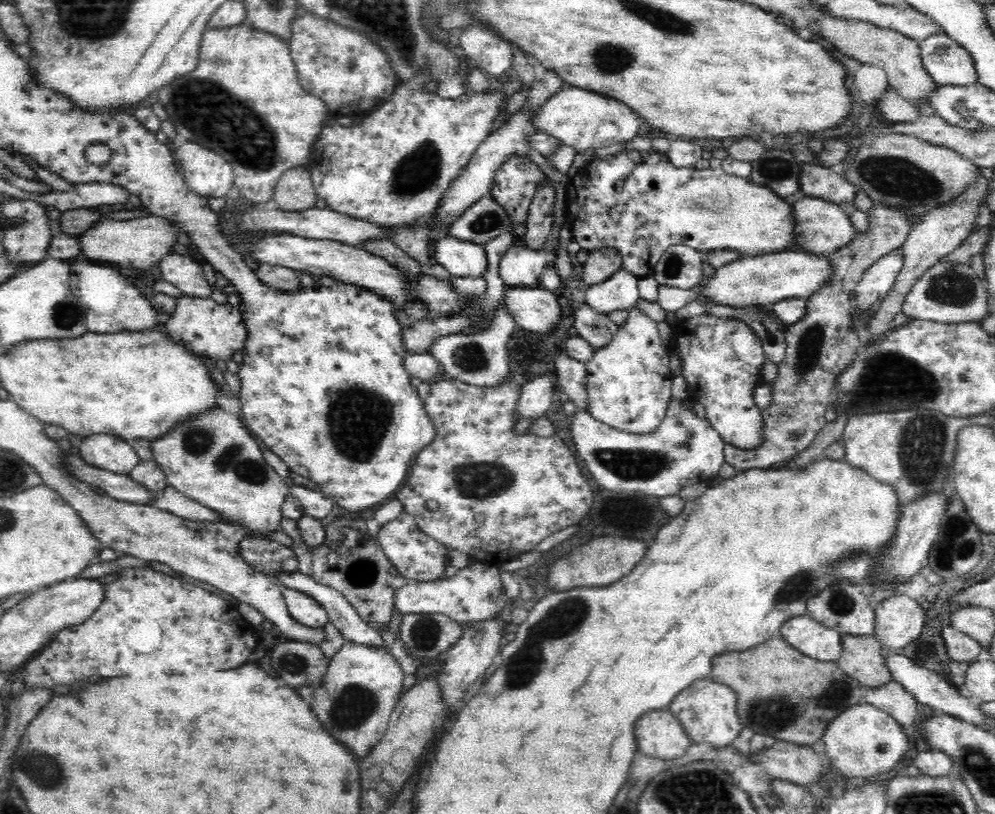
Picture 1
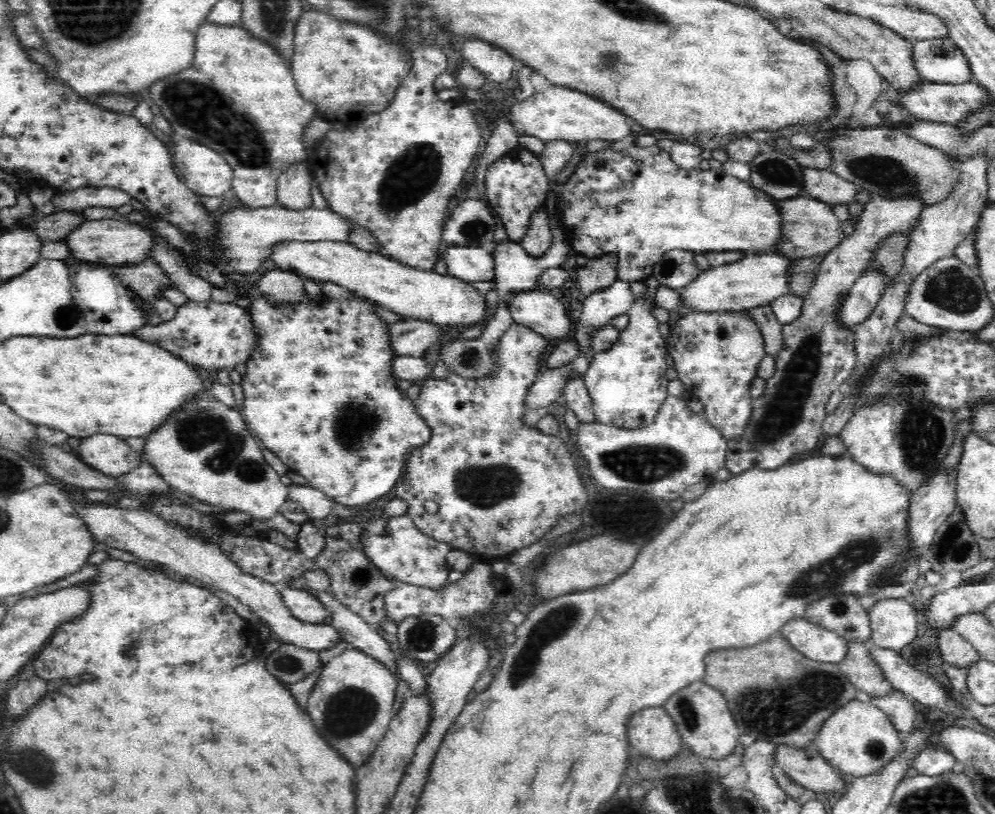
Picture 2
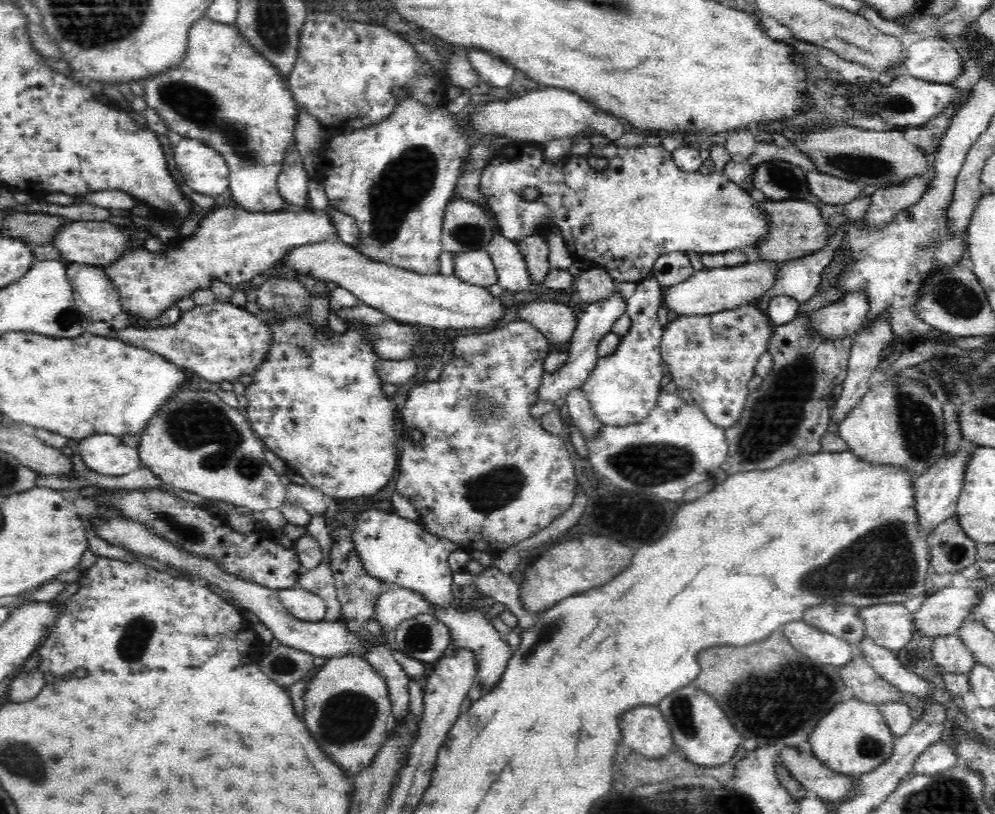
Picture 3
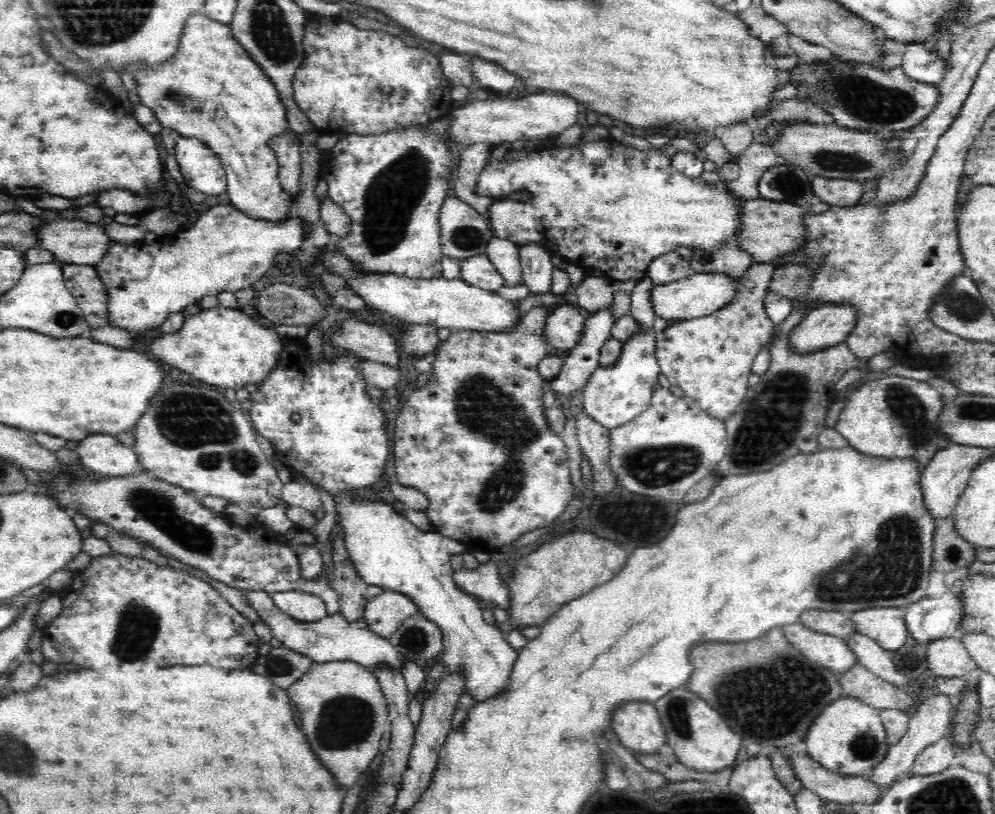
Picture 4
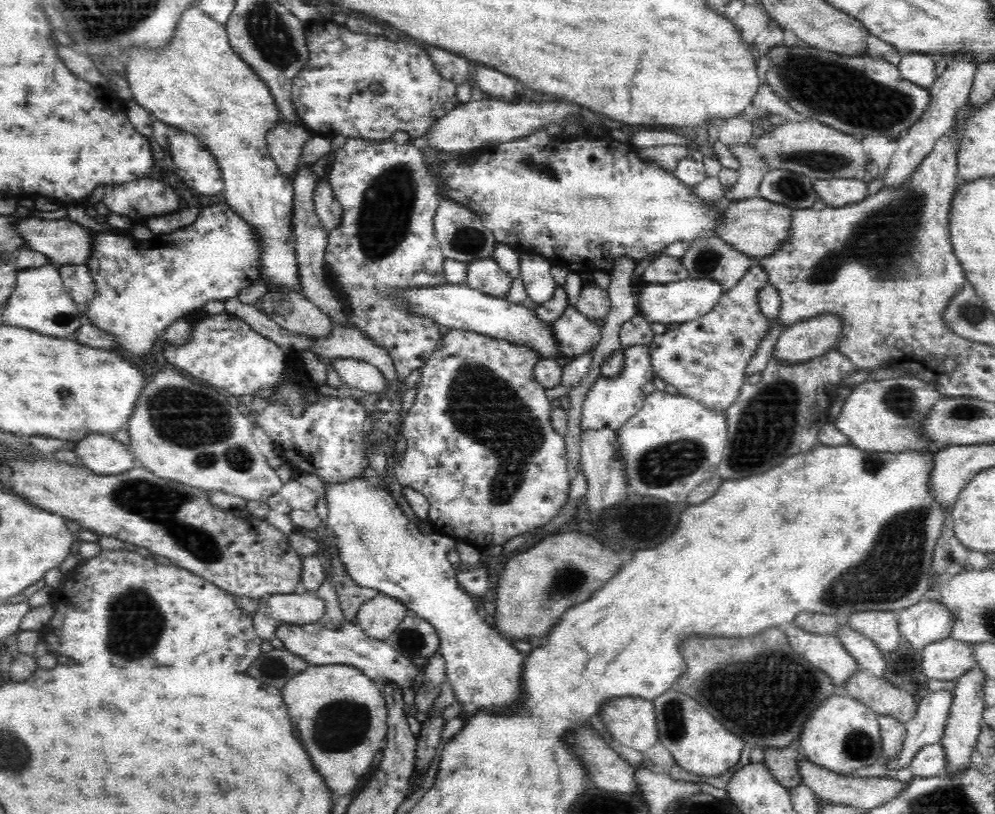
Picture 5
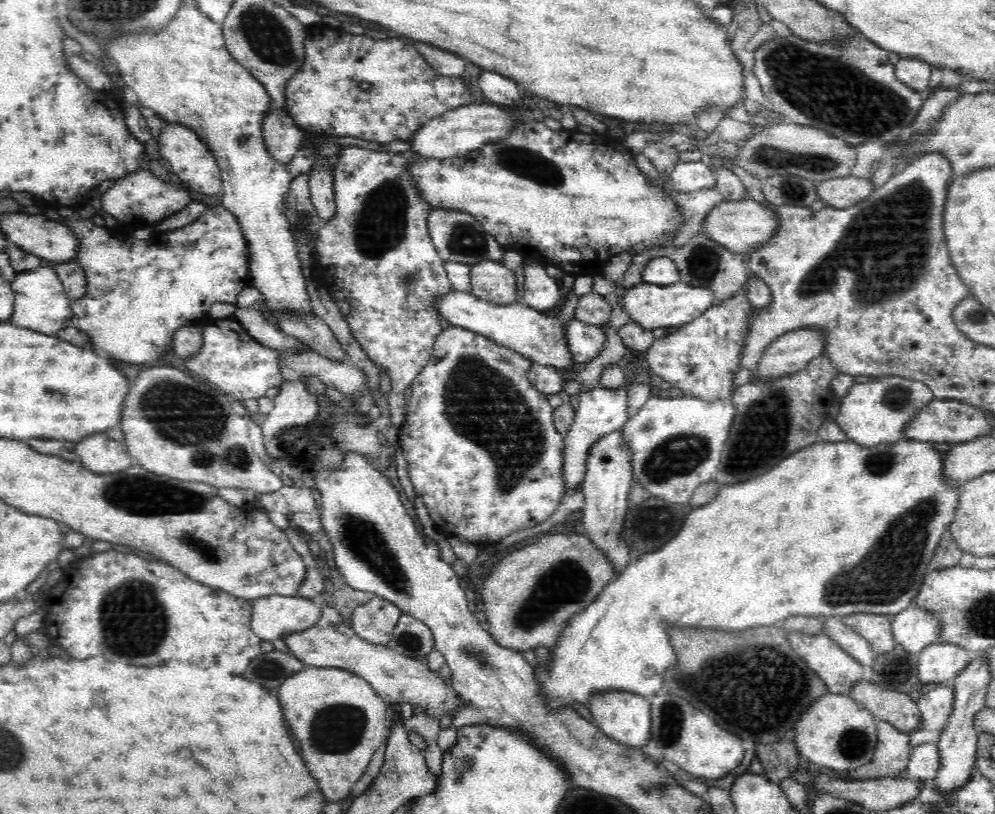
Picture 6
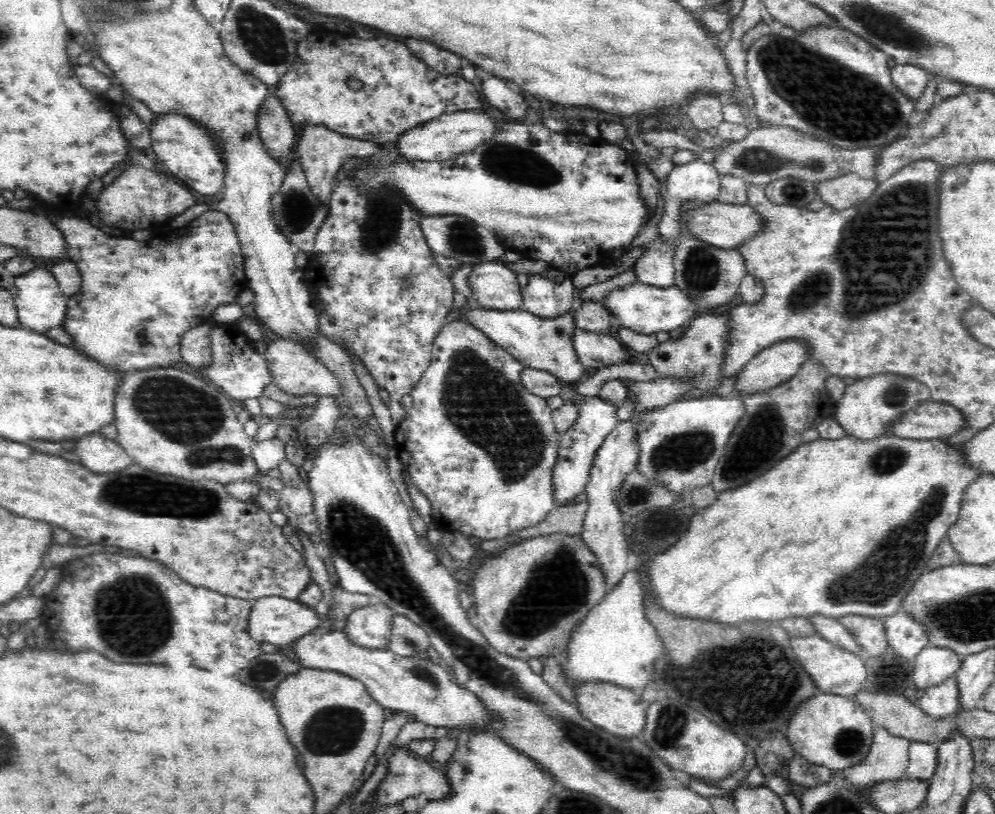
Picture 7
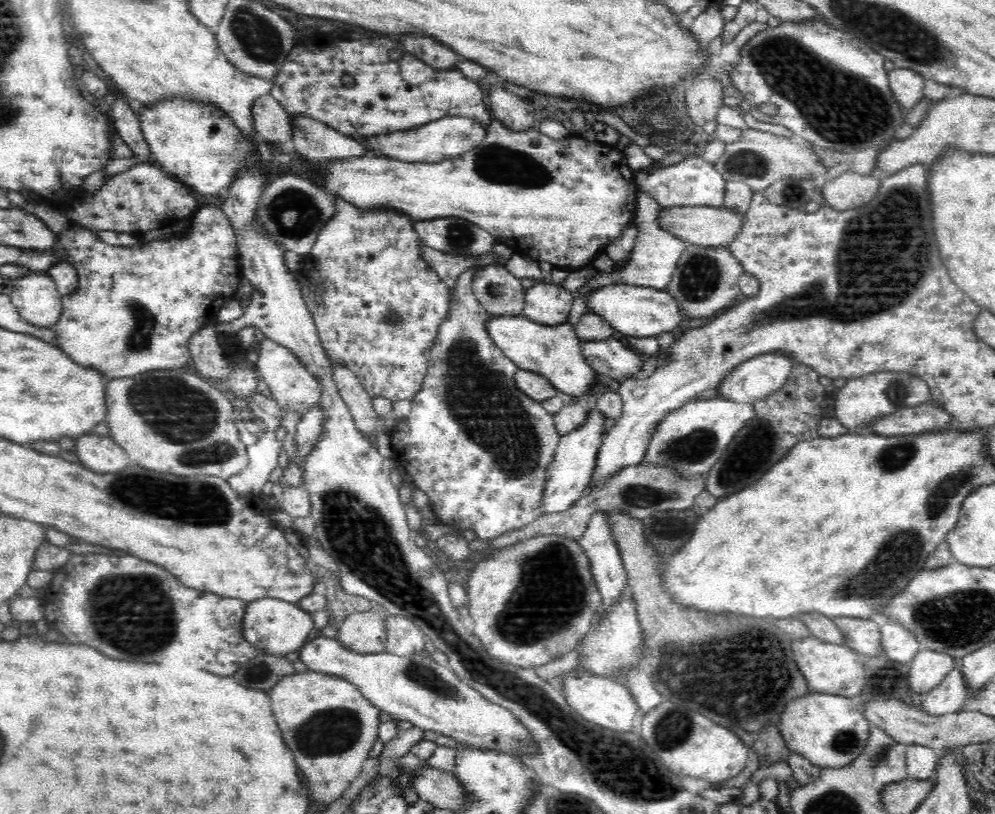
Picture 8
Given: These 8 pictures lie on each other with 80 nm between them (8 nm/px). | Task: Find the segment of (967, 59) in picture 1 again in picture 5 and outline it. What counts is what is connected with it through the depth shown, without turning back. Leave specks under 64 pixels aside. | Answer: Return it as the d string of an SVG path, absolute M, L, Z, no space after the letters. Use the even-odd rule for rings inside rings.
M928 53L901 54L898 65L900 75L906 81L914 82L917 86L930 89L936 77L936 62Z

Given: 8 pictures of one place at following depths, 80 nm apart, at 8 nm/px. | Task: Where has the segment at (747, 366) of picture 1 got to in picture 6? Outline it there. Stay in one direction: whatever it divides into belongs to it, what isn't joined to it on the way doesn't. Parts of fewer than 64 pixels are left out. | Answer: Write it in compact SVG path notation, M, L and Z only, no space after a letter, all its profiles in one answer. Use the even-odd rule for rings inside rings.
M746 287L736 294L716 302L708 310L663 338L657 338L646 351L650 371L682 390L684 395L705 399L726 399L733 396L732 387L739 371L738 357L747 333L747 316L754 309Z

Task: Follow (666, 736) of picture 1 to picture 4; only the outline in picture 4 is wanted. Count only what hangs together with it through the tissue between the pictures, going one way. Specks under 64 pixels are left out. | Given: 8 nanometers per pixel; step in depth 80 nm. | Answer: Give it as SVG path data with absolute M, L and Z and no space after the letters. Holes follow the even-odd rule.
M634 701L624 704L620 710L614 712L612 728L625 748L630 748L639 753L657 754L657 750L666 744L662 721L659 719L659 713L654 703Z

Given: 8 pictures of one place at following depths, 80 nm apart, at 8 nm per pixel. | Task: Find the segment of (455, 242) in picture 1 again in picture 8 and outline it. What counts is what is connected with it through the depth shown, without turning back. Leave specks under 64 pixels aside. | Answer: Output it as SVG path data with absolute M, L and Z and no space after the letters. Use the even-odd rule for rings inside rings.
M486 265L474 268L472 288L490 315L520 316L525 307L525 290L520 280L505 266Z

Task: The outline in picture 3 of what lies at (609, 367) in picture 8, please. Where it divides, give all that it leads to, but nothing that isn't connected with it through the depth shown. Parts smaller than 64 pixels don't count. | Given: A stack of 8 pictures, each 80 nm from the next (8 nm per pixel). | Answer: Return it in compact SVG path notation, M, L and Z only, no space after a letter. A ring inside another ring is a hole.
M533 299L519 306L516 318L532 322L550 344L562 344L572 338L578 314L576 315L568 304Z

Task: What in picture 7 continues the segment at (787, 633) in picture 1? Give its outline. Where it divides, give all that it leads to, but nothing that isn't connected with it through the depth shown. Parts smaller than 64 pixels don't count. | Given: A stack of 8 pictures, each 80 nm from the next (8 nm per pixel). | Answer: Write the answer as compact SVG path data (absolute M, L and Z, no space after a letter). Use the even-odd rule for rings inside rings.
M816 633L808 637L792 637L790 643L800 665L812 677L816 688L820 688L822 693L851 698L852 694L856 694L866 684L866 661L857 654L822 639Z

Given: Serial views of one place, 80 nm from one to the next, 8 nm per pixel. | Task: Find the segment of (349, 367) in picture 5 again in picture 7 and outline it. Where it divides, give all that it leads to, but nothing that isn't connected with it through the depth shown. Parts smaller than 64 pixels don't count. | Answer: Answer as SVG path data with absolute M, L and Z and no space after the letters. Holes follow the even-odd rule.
M276 338L263 346L262 349L264 359L271 371L272 382L284 392L299 397L306 393L342 397L342 385L338 384L339 378L335 378L335 373L329 370L320 359L316 359L311 356L310 352L306 352L306 349L296 341Z

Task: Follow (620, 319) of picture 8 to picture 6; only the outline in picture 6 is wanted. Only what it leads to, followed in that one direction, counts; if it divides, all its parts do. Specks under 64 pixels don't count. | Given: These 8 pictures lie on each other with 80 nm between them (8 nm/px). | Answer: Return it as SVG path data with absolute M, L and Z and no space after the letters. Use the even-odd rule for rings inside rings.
M682 281L666 286L650 283L636 284L634 288L627 288L622 294L622 305L630 314L630 320L650 330L685 325L704 314L708 307L715 303L714 291L710 287L696 287Z

